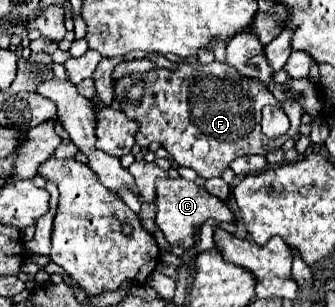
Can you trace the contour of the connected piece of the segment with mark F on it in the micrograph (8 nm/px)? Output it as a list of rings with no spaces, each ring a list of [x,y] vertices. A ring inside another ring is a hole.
[[[181,61],[175,71],[159,67],[149,73],[127,75],[115,85],[115,95],[121,111],[139,123],[135,135],[139,147],[145,149],[149,143],[161,143],[181,167],[189,167],[205,179],[219,177],[237,157],[251,153],[265,155],[279,149],[287,139],[297,135],[297,127],[301,125],[301,121],[291,121],[291,129],[283,137],[267,139],[261,133],[261,107],[275,105],[275,97],[261,81],[241,77],[233,67],[219,61],[209,65]],[[141,79],[145,81],[145,97],[139,105],[133,105],[125,93]]]

